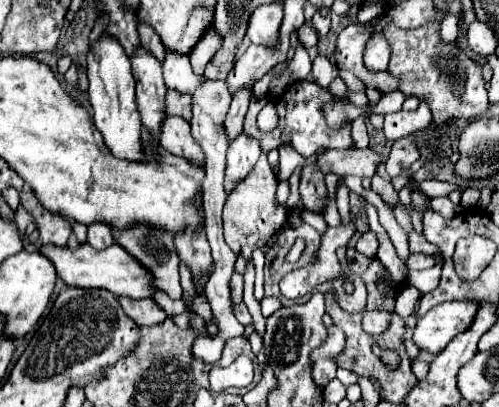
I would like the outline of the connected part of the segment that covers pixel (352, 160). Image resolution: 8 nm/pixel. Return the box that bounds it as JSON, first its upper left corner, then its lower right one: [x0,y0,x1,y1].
[315,149,381,177]

